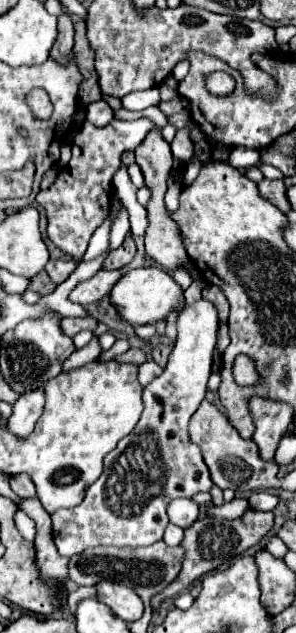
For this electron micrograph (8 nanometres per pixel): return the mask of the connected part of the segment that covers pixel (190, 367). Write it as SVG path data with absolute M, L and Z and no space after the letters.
M200 298L192 306L186 306L180 312L176 328L178 328L178 340L164 372L158 378L154 378L148 386L144 386L142 392L144 412L134 432L122 438L116 450L112 450L104 458L104 472L86 490L84 500L74 508L56 510L52 514L52 536L62 556L70 558L94 546L148 546L152 542L158 542L162 540L164 528L170 522L166 514L166 506L170 504L170 500L188 496L188 492L192 498L198 492L210 492L210 488L214 486L208 468L202 460L200 448L192 444L188 438L188 420L192 418L192 414L206 396L206 382L212 372L212 352L218 334L218 310L214 308L212 302Z

